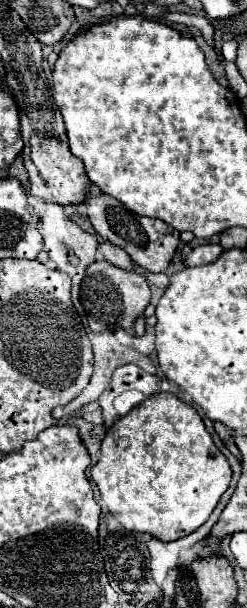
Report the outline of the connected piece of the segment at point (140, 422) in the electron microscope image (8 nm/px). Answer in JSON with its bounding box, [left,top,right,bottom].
[91,392,231,542]

